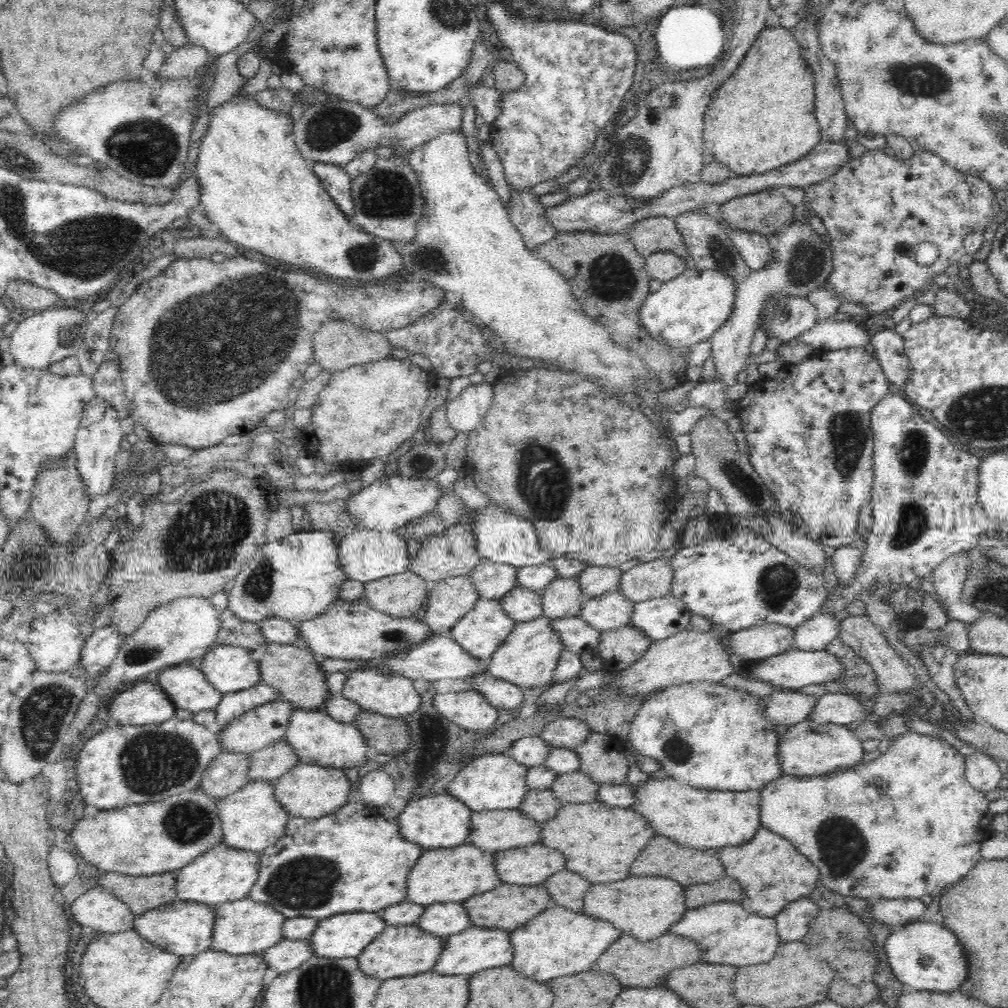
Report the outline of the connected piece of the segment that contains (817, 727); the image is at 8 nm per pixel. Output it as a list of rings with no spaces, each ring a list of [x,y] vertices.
[[[810,719],[791,725],[783,734],[783,769],[786,775],[797,777],[835,774],[852,770],[864,762],[863,742],[846,725],[820,724]]]

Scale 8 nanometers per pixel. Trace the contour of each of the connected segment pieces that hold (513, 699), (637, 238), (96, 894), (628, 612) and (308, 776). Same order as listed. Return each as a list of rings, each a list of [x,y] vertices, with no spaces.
[[[489,674],[471,678],[473,688],[483,692],[491,703],[506,710],[512,710],[525,704],[525,691],[518,684],[500,680]]]
[[[658,216],[638,220],[634,222],[628,238],[636,254],[643,257],[655,252],[673,252],[681,258],[688,256],[673,217]]]
[[[101,884],[78,896],[71,904],[75,924],[92,926],[102,932],[134,928],[137,915],[124,899]]]
[[[620,590],[592,597],[588,604],[584,604],[581,617],[598,630],[611,631],[629,624],[635,608],[636,602]]]
[[[300,761],[298,766],[277,779],[275,793],[279,801],[291,812],[292,817],[306,816],[317,819],[348,804],[350,791],[352,782],[346,776],[345,769]]]

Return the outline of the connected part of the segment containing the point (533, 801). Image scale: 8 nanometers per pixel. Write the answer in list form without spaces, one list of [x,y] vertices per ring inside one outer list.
[[[532,789],[519,806],[528,816],[534,816],[540,822],[552,820],[563,807],[564,802],[556,796],[554,789]]]

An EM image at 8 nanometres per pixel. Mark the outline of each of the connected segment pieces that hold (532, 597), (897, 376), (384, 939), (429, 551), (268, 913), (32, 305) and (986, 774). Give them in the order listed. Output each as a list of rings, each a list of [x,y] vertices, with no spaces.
[[[518,585],[501,599],[504,611],[517,622],[531,621],[544,615],[543,594]]]
[[[882,327],[873,331],[872,348],[888,380],[900,386],[908,372],[908,357],[905,355],[903,335],[895,329]]]
[[[417,923],[392,924],[388,925],[357,958],[360,959],[360,969],[364,970],[364,973],[386,981],[433,970],[440,962],[440,956],[445,952],[447,942],[446,936],[436,936]]]
[[[452,525],[446,527],[443,532],[427,537],[421,537],[421,547],[418,556],[411,562],[410,570],[417,572],[430,583],[450,576],[469,575],[471,570],[478,567],[484,558],[478,551],[479,534],[476,534],[475,526]]]
[[[250,896],[219,904],[215,924],[214,943],[211,949],[236,955],[263,954],[285,940],[283,926],[287,916],[264,901],[252,900]]]
[[[21,279],[8,282],[5,294],[11,296],[17,304],[21,304],[31,313],[61,303],[59,296],[54,291],[37,287],[35,284]]]
[[[978,751],[965,757],[965,776],[976,790],[983,793],[1000,788],[1004,777],[996,759]]]

